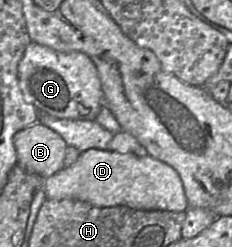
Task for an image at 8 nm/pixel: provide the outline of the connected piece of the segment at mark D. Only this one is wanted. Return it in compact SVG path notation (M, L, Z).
M90 148L76 162L45 179L46 198L75 199L96 207L125 205L140 210L180 212L189 208L182 180L170 165L150 155L120 153L110 149Z

